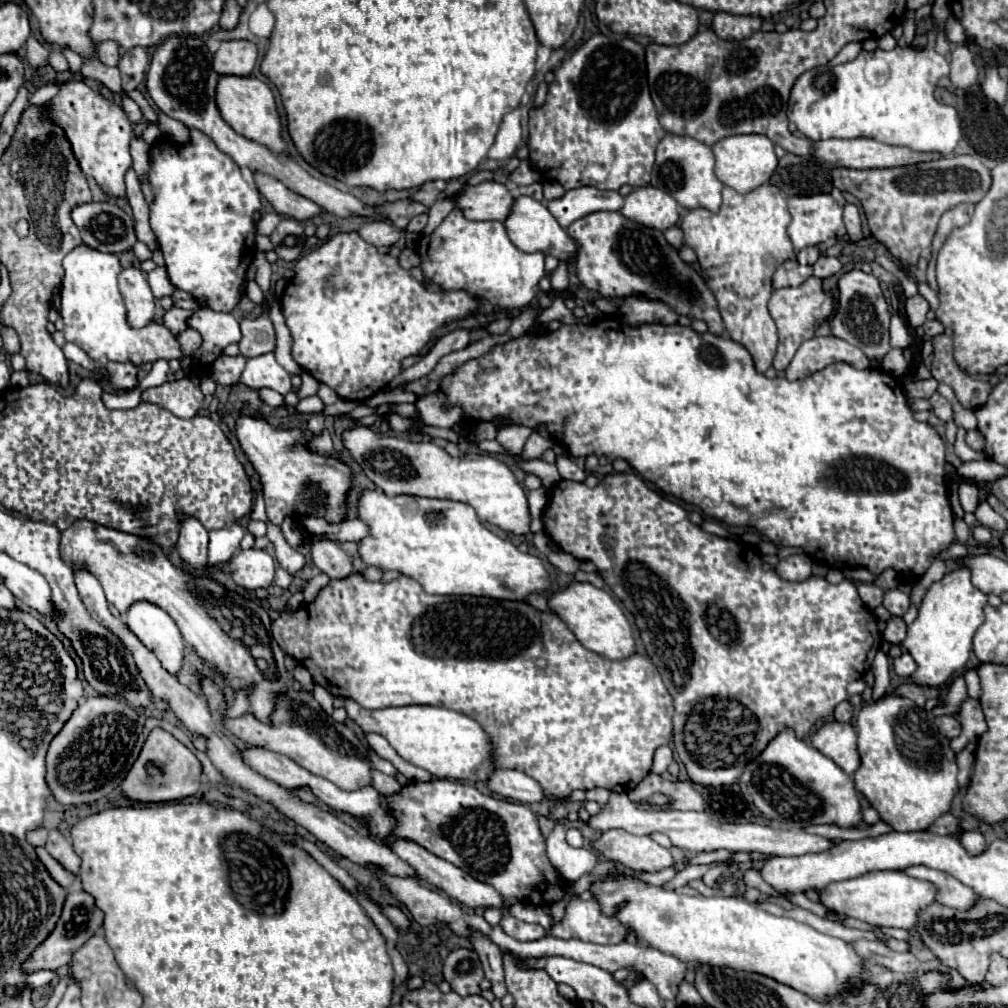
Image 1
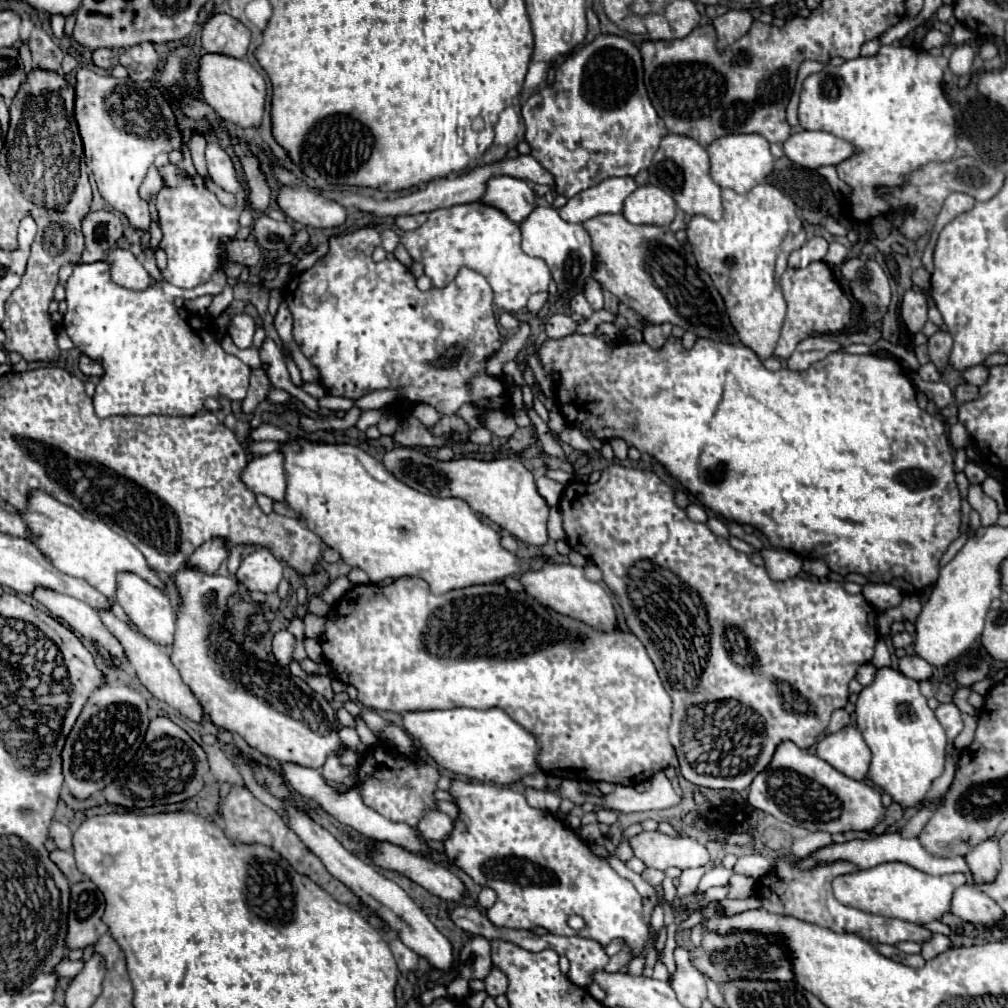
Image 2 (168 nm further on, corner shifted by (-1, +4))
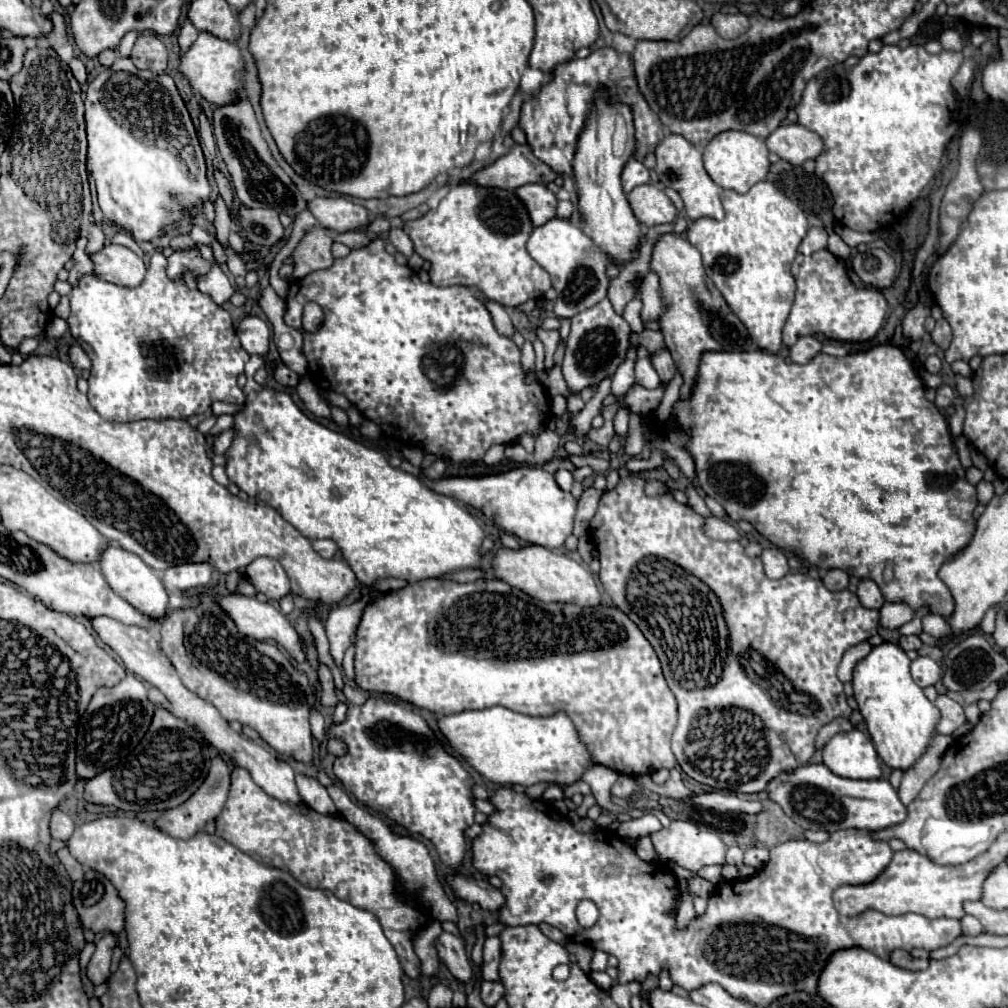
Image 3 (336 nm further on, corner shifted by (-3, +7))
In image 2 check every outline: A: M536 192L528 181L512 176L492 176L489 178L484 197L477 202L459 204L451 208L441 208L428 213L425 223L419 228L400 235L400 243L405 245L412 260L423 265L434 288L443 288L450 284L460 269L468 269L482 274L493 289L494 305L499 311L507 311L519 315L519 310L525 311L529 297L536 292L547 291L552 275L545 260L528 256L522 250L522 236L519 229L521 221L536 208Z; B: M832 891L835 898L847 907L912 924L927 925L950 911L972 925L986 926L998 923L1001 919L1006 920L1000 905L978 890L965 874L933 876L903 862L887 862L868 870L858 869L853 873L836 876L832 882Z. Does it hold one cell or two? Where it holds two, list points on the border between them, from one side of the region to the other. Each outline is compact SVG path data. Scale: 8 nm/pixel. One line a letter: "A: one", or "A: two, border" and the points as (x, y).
A: two, border (478, 201), (499, 208), (518, 225)
B: two, border (970, 882), (962, 883), (953, 892), (949, 901), (950, 910)

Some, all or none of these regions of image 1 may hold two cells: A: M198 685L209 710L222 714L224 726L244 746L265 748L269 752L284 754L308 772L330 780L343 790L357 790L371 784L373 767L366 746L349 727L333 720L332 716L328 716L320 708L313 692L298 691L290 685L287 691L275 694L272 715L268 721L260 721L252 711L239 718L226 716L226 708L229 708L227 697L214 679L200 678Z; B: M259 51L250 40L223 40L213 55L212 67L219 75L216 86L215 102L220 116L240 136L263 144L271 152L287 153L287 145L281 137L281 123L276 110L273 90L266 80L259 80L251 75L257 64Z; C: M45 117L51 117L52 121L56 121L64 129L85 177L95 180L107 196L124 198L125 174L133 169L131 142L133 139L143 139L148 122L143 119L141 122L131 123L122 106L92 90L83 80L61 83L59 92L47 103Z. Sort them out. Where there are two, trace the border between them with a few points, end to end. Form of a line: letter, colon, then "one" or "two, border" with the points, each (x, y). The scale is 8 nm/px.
A: one
B: two, border (219, 75), (235, 75), (250, 75)
C: one

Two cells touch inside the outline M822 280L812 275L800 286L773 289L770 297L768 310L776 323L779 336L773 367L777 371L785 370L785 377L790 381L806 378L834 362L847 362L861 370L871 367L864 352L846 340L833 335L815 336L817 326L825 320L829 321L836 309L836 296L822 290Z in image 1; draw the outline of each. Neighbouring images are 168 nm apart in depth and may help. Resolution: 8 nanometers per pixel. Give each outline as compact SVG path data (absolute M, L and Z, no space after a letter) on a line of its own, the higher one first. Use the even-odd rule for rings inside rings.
M812 275L800 286L786 286L773 289L768 304L768 310L776 323L779 342L773 367L777 371L783 371L790 364L792 357L804 340L815 337L815 329L823 321L831 319L836 309L836 296L827 294L822 290L823 278Z
M833 335L815 336L800 344L785 369L785 377L790 381L806 378L834 362L847 362L861 370L871 367L869 358L864 352L846 340Z

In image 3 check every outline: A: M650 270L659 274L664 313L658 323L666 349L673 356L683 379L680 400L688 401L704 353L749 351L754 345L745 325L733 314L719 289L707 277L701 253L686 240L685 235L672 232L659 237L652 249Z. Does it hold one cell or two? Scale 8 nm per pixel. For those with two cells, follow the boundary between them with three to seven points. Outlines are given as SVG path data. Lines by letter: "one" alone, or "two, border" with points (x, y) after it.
A: one

